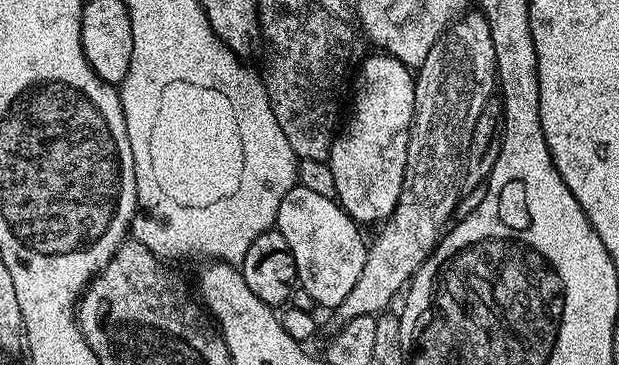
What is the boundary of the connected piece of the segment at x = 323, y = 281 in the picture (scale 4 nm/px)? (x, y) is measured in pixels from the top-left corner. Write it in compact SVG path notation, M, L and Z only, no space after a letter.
M297 183L282 199L274 229L290 243L298 285L306 289L316 307L325 305L328 311L335 310L350 295L358 275L362 275L362 267L366 267L369 242L360 234L361 226L336 199L318 195Z

